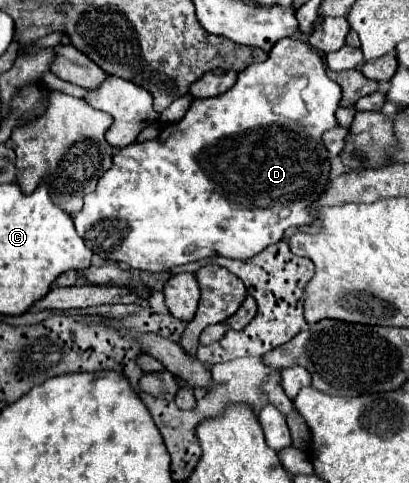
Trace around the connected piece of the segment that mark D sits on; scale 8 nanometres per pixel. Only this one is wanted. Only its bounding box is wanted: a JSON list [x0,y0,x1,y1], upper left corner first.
[73,38,341,272]

